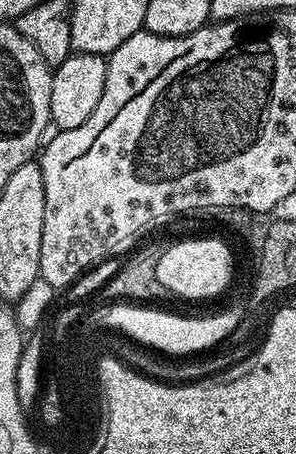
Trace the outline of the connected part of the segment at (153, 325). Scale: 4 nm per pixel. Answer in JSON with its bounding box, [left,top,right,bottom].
[119,303,244,357]

